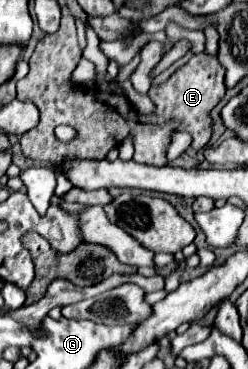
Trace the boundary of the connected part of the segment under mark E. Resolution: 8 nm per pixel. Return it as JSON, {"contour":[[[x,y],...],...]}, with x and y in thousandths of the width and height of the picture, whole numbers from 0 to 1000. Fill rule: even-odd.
{"contour":[[[254,46],[246,68],[222,89],[181,95],[125,160],[117,198],[69,220],[69,268],[125,274],[165,301],[165,328],[149,344],[117,350],[85,366],[85,404],[117,431],[246,447],[262,436],[302,431],[415,431],[440,404],[472,398],[512,366],[544,371],[544,420],[552,442],[601,447],[673,447],[673,398],[690,388],[698,355],[754,355],[778,371],[770,398],[810,404],[835,393],[851,371],[851,322],[843,301],[891,274],[907,257],[907,182],[835,144],[794,144],[770,154],[754,176],[714,187],[673,220],[641,233],[613,233],[601,263],[625,274],[625,312],[560,312],[528,295],[504,263],[448,252],[367,252],[327,236],[286,230],[286,198],[327,160],[327,127],[302,95],[294,46]],[[230,339],[286,339],[310,350],[310,377],[286,388],[230,382],[214,350]]]}

